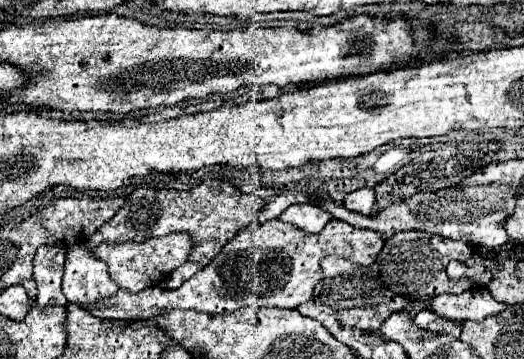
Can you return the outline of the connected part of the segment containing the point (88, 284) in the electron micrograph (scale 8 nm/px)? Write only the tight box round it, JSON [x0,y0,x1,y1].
[62,244,118,308]

